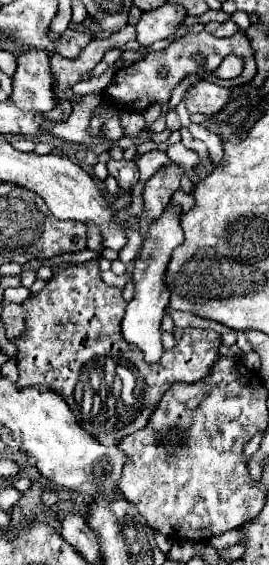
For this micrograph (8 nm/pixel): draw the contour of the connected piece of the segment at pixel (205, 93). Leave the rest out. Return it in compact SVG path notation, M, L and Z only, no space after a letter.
M194 83L190 87L190 95L188 95L188 113L204 113L204 115L212 115L218 113L230 97L232 89L220 87L216 83Z

